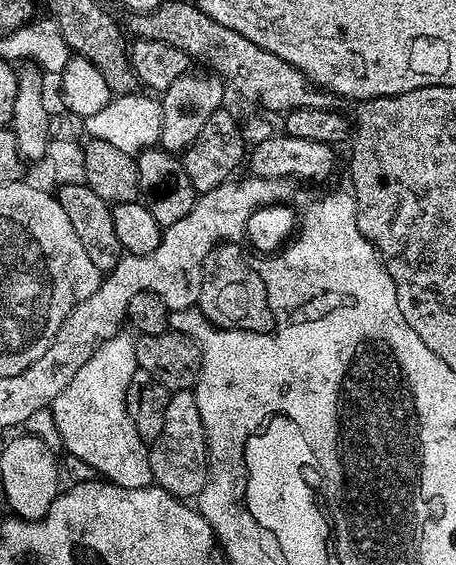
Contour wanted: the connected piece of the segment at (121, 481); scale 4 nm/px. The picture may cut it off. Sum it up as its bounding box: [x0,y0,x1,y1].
[23,332,154,488]

